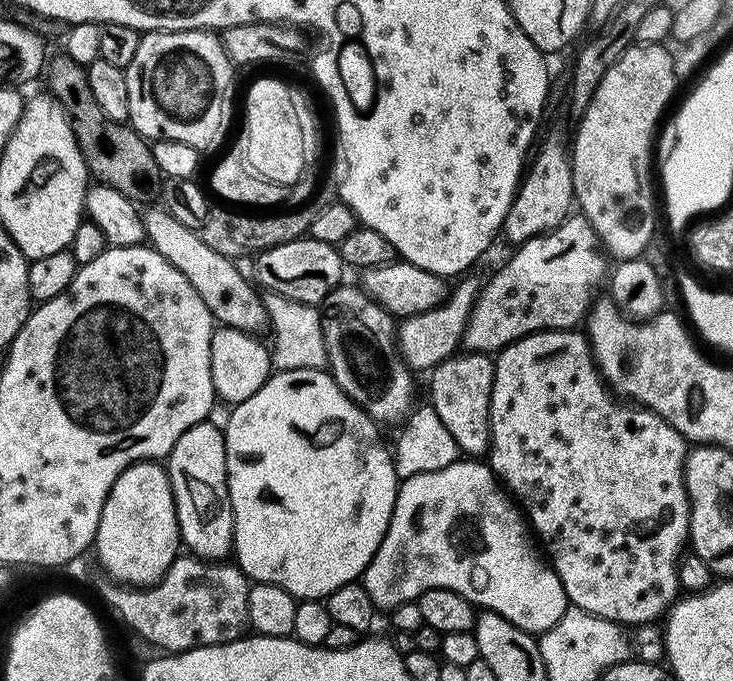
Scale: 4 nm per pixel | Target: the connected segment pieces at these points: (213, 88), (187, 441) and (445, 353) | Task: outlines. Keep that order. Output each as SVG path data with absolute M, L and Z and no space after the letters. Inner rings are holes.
M195 28L181 32L143 33L133 61L125 71L131 127L149 142L184 142L199 150L218 147L224 140L228 115L232 112L232 71L234 65L215 31Z
M207 422L190 426L190 430L174 442L166 467L183 547L202 560L227 561L234 552L234 518L232 504L228 501L226 442L221 428Z
M461 279L456 289L449 291L444 301L422 314L403 317L398 324L398 347L400 357L413 370L437 368L444 360L453 355L461 347L466 330L466 322L470 318L472 308L476 305L476 297L480 294L481 281Z

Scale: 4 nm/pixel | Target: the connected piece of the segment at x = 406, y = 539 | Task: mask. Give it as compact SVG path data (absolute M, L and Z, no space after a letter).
M459 458L456 459L452 465L446 466L445 469L414 474L412 477L406 477L399 481L396 489L394 510L392 511L390 522L388 523L388 529L382 538L382 542L378 546L378 550L374 554L374 558L366 566L366 570L362 577L362 583L368 595L373 598L389 596L392 602L416 602L419 601L420 595L422 595L423 592L426 590L434 590L435 588L454 590L458 594L462 594L462 598L469 600L477 609L498 614L502 618L514 622L514 626L518 626L522 630L526 630L533 634L539 634L546 630L550 630L550 626L554 626L554 622L558 622L558 620L562 618L569 606L569 602L568 595L562 586L562 582L558 578L558 574L552 569L551 563L538 551L537 545L535 543L532 545L531 542L528 541L528 536L530 537L530 528L526 523L525 517L522 515L521 509L513 503L509 493L498 483L498 477L496 473L492 471L491 467L489 467L487 463L481 462L476 458Z

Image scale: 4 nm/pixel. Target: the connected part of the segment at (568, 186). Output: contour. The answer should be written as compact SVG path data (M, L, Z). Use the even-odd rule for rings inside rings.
M552 130L542 140L543 138L539 141L541 144L537 154L535 151L530 173L523 177L516 191L515 201L507 211L504 239L511 246L522 245L532 237L557 228L568 219L574 206L572 164L564 136L560 131Z

